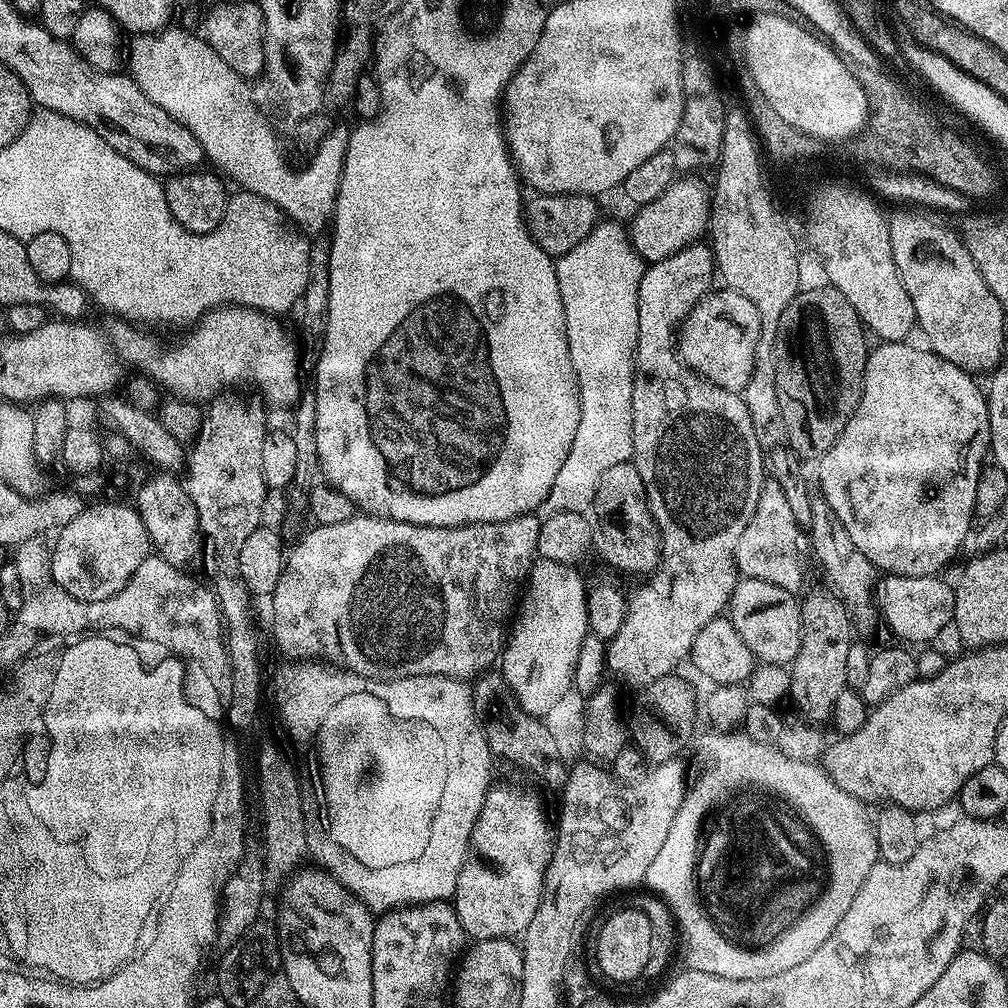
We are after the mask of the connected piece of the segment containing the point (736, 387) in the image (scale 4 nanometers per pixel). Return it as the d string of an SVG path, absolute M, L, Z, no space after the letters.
M731 290L709 291L690 310L678 330L678 354L700 376L731 392L743 393L754 370L754 350L759 338L759 314L754 303Z

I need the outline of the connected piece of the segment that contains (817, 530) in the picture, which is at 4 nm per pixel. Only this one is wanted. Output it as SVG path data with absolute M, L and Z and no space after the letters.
M823 495L812 496L810 522L806 525L806 536L810 544L812 540L812 552L816 555L816 560L820 563L820 568L829 582L836 587L834 592L839 599L852 605L867 595L868 597L871 595L878 578L878 569L872 565L870 558L866 558L866 554L862 554L862 550L858 550L858 546L854 546L850 534L846 534L846 526L842 526L834 510L830 510Z

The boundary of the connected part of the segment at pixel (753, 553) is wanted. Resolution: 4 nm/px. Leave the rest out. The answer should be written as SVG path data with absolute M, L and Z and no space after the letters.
M771 478L765 479L758 494L758 506L754 506L754 518L746 522L736 547L736 571L741 577L762 582L774 582L782 590L799 593L800 583L804 580L804 560L796 544L805 543L806 536L802 526L794 518L793 511L782 494L782 486Z

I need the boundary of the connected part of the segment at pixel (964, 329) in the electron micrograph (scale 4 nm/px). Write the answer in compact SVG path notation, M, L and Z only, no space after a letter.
M902 210L906 212L891 213L888 216L890 230L890 250L894 250L894 266L900 275L902 286L906 286L906 294L910 294L910 302L914 302L914 314L919 331L924 331L927 347L937 352L946 362L954 362L964 372L979 374L991 373L1005 359L1004 352L1004 320L1006 314L994 298L990 286L982 278L970 250L963 239L956 236L944 224L935 220L935 215L924 210Z

